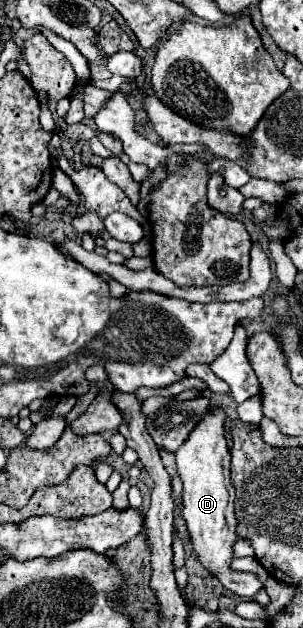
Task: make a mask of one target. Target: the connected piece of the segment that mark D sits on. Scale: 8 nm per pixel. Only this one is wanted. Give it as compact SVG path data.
M216 409L202 417L202 421L196 425L196 429L190 433L186 443L176 451L176 465L178 475L184 483L184 509L182 517L186 521L192 549L196 549L198 561L202 567L218 579L228 591L234 595L252 599L254 593L262 587L262 583L242 571L234 571L230 567L230 561L234 559L232 545L240 539L236 533L236 515L234 515L234 485L230 477L230 451L224 439L224 421L226 413Z

